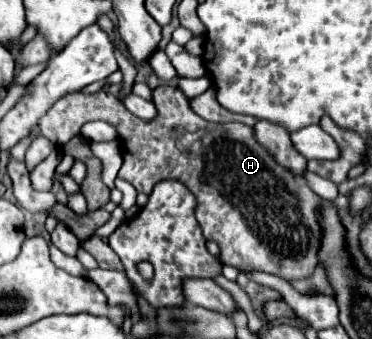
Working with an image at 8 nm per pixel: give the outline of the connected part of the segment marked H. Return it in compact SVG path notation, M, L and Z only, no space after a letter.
M164 84L154 90L154 104L158 108L158 118L154 122L142 122L140 118L132 116L126 106L112 98L110 92L100 90L96 94L82 94L72 92L62 96L50 112L40 118L40 134L46 136L54 146L64 146L70 138L80 134L80 128L92 120L104 120L118 130L120 150L124 156L124 164L118 172L120 178L130 182L138 192L148 194L156 182L174 178L184 182L192 194L196 194L198 210L196 218L204 230L208 240L220 244L220 260L228 266L234 266L242 272L260 270L284 280L302 280L312 276L318 266L318 250L322 242L322 226L318 222L322 198L310 190L304 176L294 176L290 170L280 166L274 156L258 144L254 138L254 130L244 124L212 124L198 114L192 112L188 96L174 84Z

